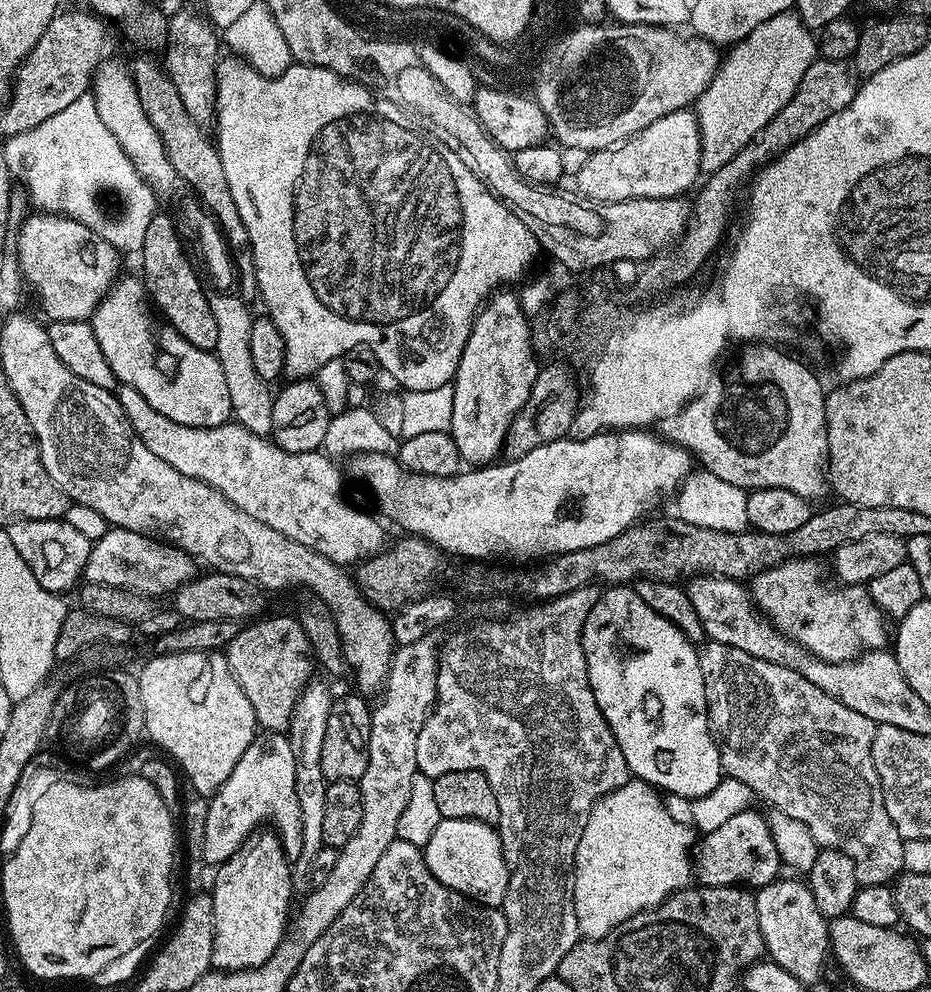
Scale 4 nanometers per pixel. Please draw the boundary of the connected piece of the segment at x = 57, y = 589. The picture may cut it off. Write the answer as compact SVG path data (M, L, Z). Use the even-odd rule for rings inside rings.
M63 518L58 520L13 520L7 525L10 542L14 542L18 554L22 554L22 562L30 566L30 574L38 578L38 582L46 590L57 594L68 594L81 583L86 566L86 558L90 558L93 541L86 538L79 530L74 530Z

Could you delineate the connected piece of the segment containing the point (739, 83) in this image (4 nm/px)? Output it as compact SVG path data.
M795 11L774 14L762 26L727 49L720 68L710 82L712 136L720 144L748 144L790 102L806 70L818 58L818 40Z

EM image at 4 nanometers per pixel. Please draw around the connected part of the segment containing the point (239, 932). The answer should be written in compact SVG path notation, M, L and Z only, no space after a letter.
M257 830L249 836L232 857L216 868L216 879L211 881L212 913L214 914L214 950L212 968L221 972L241 972L262 966L284 940L290 924L288 907L292 904L292 872L275 831Z

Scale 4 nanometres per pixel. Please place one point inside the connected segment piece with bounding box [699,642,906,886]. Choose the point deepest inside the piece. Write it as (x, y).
(791, 743)

